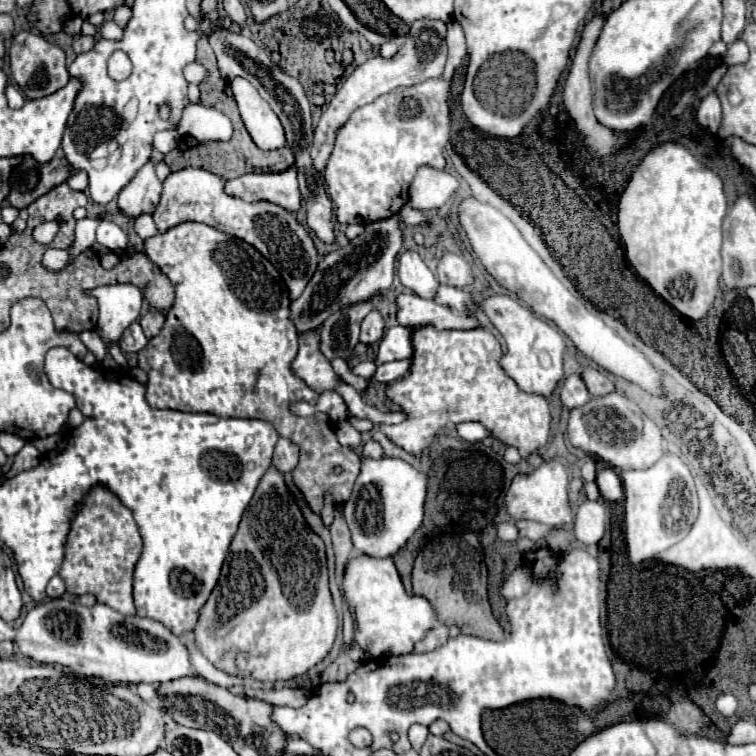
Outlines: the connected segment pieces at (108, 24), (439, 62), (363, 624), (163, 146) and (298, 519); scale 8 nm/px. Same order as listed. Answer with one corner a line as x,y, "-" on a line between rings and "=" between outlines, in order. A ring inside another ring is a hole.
106,20
100,28
100,34
106,39
120,40
123,37
123,29
114,20
=
416,20
412,24
412,34
408,36
406,44
398,50
398,54
390,60
384,60
380,56
370,58
368,62
364,62
362,66
358,66
342,84
342,88
334,94
334,98
330,100
328,108
322,112
320,122
314,130
314,144
312,144
312,164
314,170
324,170
328,164
328,158
334,150
334,140
336,140
336,132
348,122
348,118
352,116
352,112
358,106
364,106
372,100
376,100
380,94
386,94
398,86
412,86
418,84
422,80
434,78
442,74
442,68
446,64
446,24
442,20
=
360,554
346,562
344,578
342,578
342,594
348,610
352,612
356,620
356,642
362,650
370,652
374,658
386,654
386,656
400,656
410,654
414,648
414,642
422,640
424,634
436,624
436,614
430,606
430,602
422,596
408,596
404,592
402,580
398,576
398,570
394,566
392,558
370,558
366,554
=
170,128
170,130
162,130
162,132
156,132
154,136
154,146
160,154
168,154
172,148
176,148
178,144
178,130
176,128
=
270,468
260,480
232,538
226,564
228,574
200,608
194,626
198,650
218,670
240,678
278,682
304,676
326,658
336,640
338,616
328,590
324,542
310,532
276,468
-
290,570
300,572
296,582
288,576

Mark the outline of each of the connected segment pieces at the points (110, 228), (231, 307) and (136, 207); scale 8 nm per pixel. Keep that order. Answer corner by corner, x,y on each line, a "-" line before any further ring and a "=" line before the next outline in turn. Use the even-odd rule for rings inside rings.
100,220
100,226
96,230
96,242
100,246
106,246
108,250
126,250
128,248
128,234
122,232
112,220
=
184,222
168,232
152,236
146,240
146,256
170,278
176,288
176,300
166,314
162,332
138,352
138,366
148,374
148,404
152,408
208,412
224,418
258,418
270,422
282,438
288,438
300,446
300,462
292,476
310,510
314,514
322,512
326,492
332,494
336,506
342,506
350,498
354,480
360,472
360,456
354,450
340,446
334,424
324,412
316,412
308,418
298,418
290,412
292,402
304,400
308,404
316,404
318,394
308,388
290,366
298,352
296,326
290,318
288,286
284,292
278,270
254,246
198,222
-
334,466
342,466
342,474
334,474
=
148,162
138,170
138,176
118,194
118,208
124,216
140,216
152,214
158,206
162,192
162,182
156,178
154,162

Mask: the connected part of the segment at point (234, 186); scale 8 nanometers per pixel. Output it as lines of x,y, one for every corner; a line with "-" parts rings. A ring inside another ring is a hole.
290,166
284,172
266,172
266,174
244,174
240,178
228,180
226,192
242,200
270,200
282,208
296,212
300,208
300,190
298,190
298,170

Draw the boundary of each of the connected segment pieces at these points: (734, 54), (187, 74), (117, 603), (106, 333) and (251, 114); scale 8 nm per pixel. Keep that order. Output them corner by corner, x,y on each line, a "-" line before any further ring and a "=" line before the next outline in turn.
736,40
732,46
728,46
726,54
724,54
724,64
726,66
734,66
734,64
742,64
748,60
748,46
744,40
=
192,62
192,64
188,64
184,68
184,78
188,82
194,82
194,84
200,84
204,80
204,74
206,74
206,70
200,64
196,64
196,62
=
96,486
84,500
82,512
74,518
60,576
70,594
94,594
98,602
110,606
112,610
134,616
136,608
132,602
132,574
140,552
142,538
132,512
108,488
=
114,284
94,288
94,296
100,306
100,338
106,344
118,342
122,332
140,316
144,304
142,290
134,284
=
234,78
230,88
254,144
262,150
278,150
286,146
284,128
270,104
258,94
258,90
244,78

